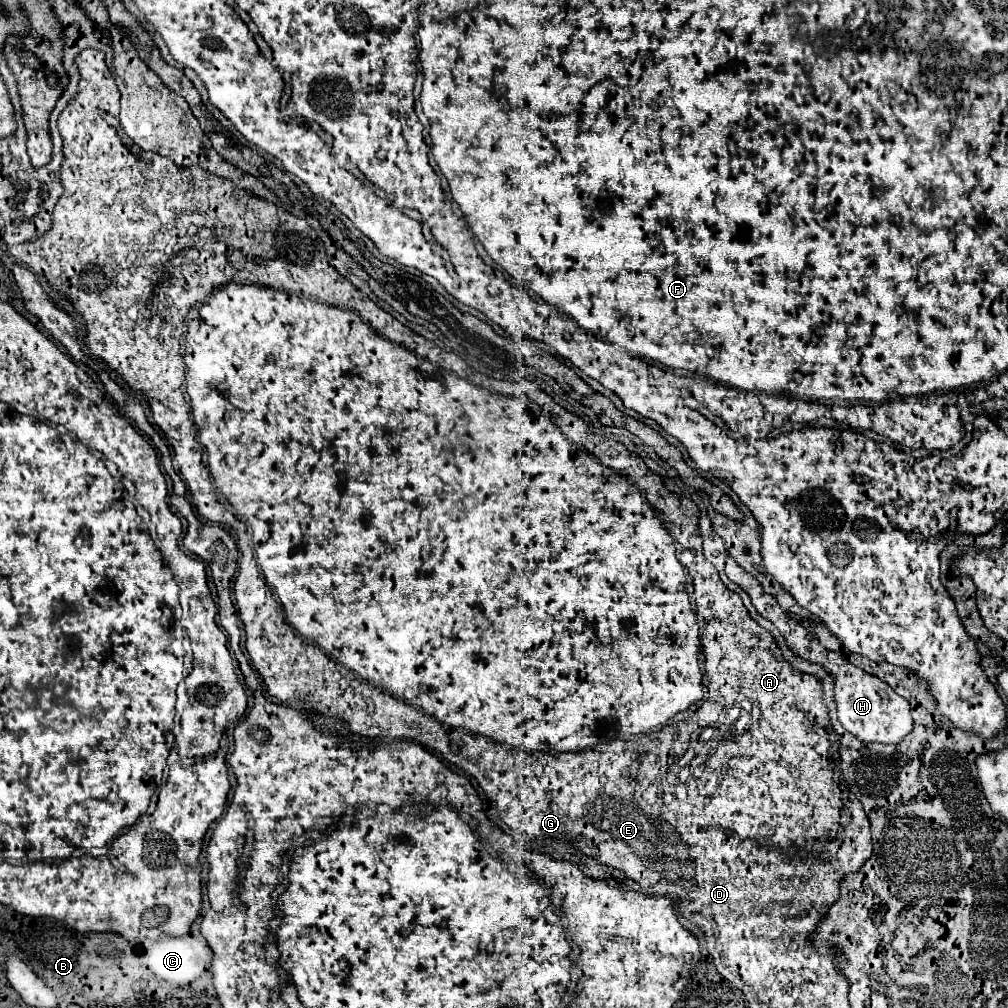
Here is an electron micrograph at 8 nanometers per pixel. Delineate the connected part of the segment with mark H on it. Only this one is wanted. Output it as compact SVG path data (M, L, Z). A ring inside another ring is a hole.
M730 556L726 560L726 574L728 574L728 578L734 584L738 584L750 596L750 600L752 600L754 608L758 610L758 614L764 616L764 618L768 618L780 630L780 634L788 642L788 648L796 656L808 660L810 664L816 664L816 666L822 666L822 668L828 670L828 674L834 678L834 700L836 700L838 720L840 720L840 724L852 736L858 736L862 742L898 744L904 736L908 736L912 732L910 704L902 696L898 696L886 682L882 682L874 674L868 674L868 672L852 666L840 654L822 648L820 642L818 642L818 638L816 638L816 634L812 634L810 630L806 630L804 626L800 626L798 622L794 622L792 618L788 618L788 614L778 606L776 598L770 596L770 594L766 594L764 588L760 586L760 582L752 574L748 574L746 570L742 570Z

